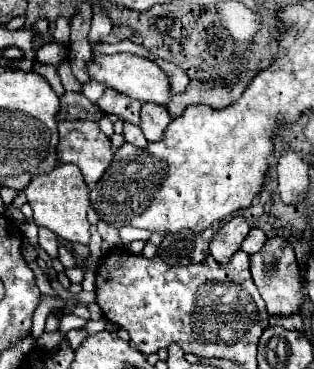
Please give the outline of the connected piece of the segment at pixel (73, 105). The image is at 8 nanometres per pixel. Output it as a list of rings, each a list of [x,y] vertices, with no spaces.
[[[64,93],[60,97],[60,111],[56,115],[58,121],[74,121],[74,119],[88,119],[88,121],[96,121],[98,117],[104,117],[104,113],[90,103],[84,95],[80,93]]]

